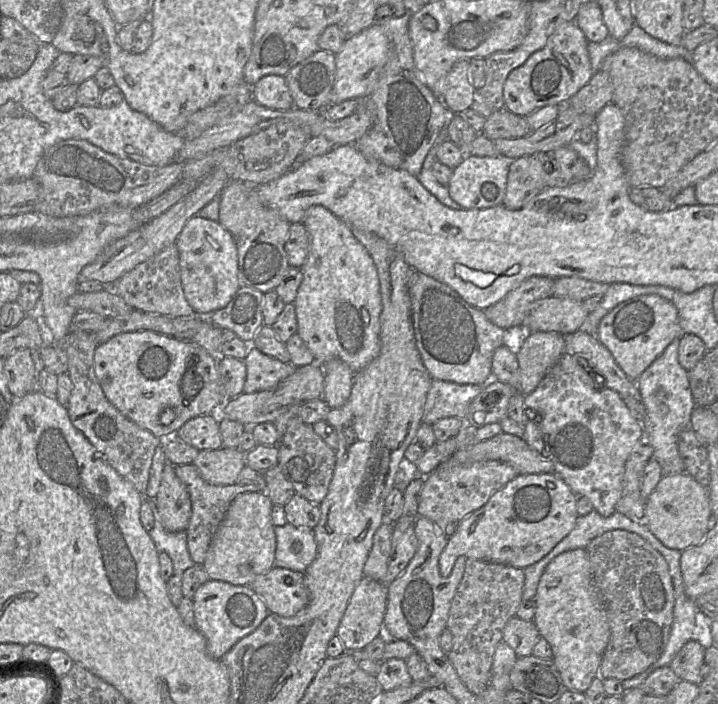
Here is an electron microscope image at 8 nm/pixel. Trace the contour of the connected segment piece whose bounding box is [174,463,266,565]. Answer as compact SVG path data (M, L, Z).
M192 463L177 465L174 468L176 476L186 487L191 500L191 516L185 530L187 550L191 560L197 565L202 565L205 561L212 538L232 501L238 495L246 492L266 492L264 473L253 483L247 485L212 485L201 478L198 470Z

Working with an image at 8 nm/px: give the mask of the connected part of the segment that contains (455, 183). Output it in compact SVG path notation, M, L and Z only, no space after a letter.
M501 154L491 157L464 155L461 163L452 169L446 185L450 197L463 209L484 209L502 204L511 161Z

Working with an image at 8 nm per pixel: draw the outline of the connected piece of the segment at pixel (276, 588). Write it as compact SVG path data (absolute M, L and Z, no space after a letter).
M273 566L249 585L266 604L269 613L292 617L309 601L303 573Z

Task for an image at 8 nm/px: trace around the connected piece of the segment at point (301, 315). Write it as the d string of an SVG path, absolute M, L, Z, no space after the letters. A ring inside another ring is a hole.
M309 207L302 223L309 234L310 247L300 267L303 278L293 302L297 334L317 364L338 358L357 372L380 351L382 304L376 267L368 251L354 237L351 227L325 207Z

